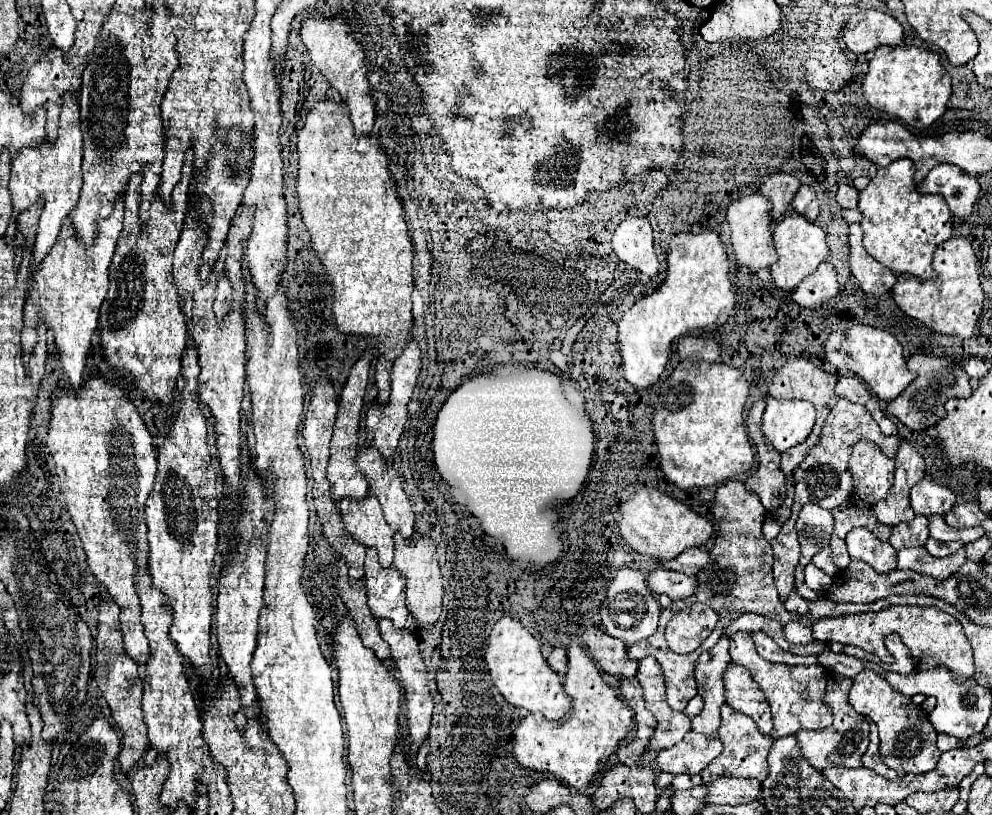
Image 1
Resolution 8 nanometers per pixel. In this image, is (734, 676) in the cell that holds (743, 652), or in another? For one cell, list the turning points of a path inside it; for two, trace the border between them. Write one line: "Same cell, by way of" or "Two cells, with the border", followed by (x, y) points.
Two cells, with the border (731, 663), (749, 670), (751, 677), (765, 692), (765, 697), (767, 697), (772, 711), (772, 722), (774, 725), (772, 735)

